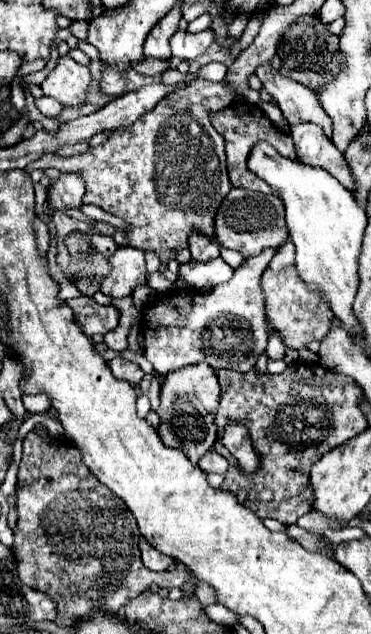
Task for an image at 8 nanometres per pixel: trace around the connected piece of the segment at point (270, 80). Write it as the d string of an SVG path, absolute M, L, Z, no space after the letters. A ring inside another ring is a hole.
M270 62L262 64L254 74L262 80L274 102L278 102L278 108L290 124L316 122L324 128L328 138L332 136L332 120L324 114L316 94L312 94L310 88L298 84L288 76L282 76L278 70L272 70Z

